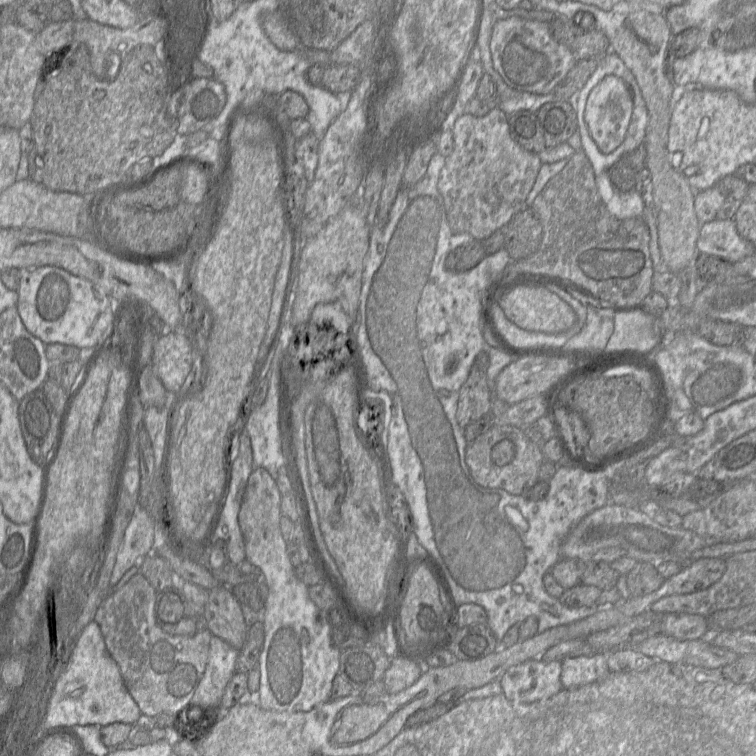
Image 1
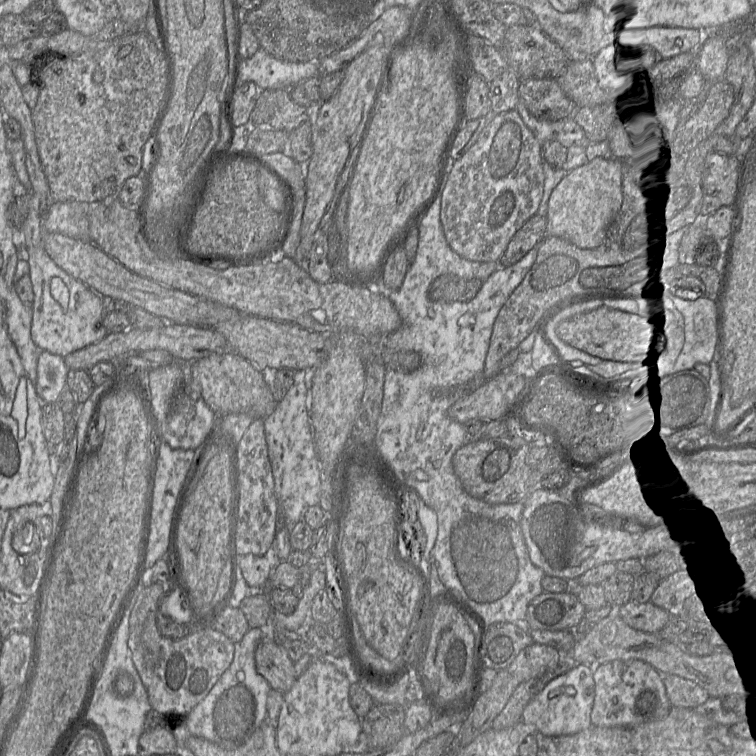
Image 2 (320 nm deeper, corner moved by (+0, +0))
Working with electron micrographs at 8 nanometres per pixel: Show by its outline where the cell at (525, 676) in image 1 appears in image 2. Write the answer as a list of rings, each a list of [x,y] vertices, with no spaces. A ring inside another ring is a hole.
[[[578,664],[568,672],[551,680],[526,705],[521,720],[534,725],[547,736],[571,735],[596,726],[591,716],[595,700],[594,671],[595,668]]]

